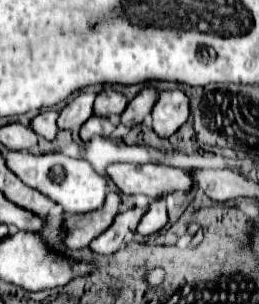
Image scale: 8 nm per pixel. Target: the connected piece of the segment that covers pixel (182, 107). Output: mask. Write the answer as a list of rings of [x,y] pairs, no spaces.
[[[181,90],[161,92],[157,104],[153,106],[153,130],[159,136],[171,136],[189,118],[189,98]]]

